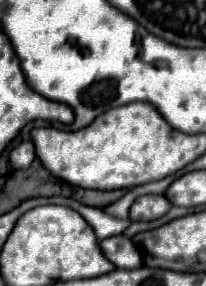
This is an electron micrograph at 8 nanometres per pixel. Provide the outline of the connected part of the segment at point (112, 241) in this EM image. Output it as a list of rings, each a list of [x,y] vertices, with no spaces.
[[[124,235],[108,237],[100,241],[100,247],[108,261],[112,261],[118,269],[138,269],[144,265],[142,251]]]

